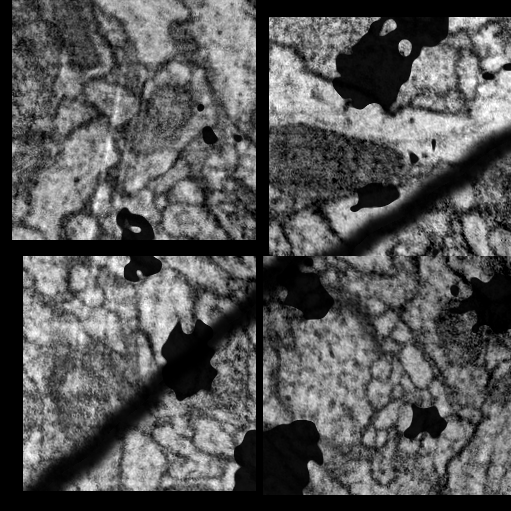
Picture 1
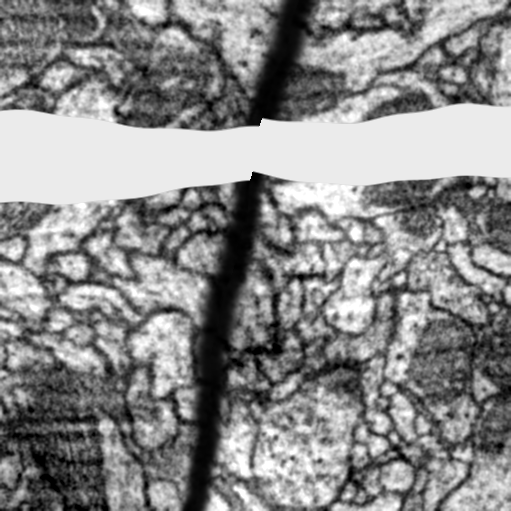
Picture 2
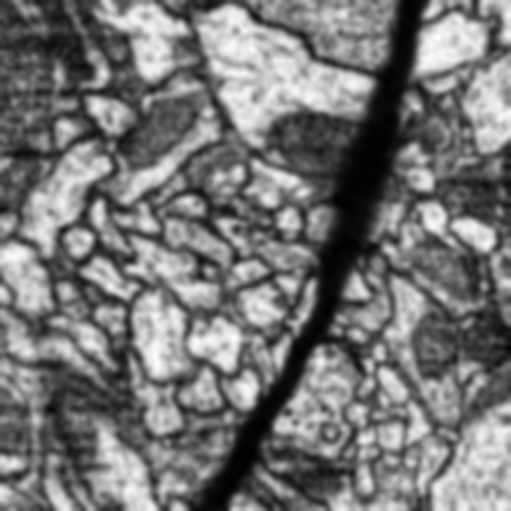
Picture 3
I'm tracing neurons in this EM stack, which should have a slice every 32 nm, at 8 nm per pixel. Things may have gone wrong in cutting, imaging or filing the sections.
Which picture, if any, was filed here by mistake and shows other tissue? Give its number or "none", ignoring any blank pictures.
none

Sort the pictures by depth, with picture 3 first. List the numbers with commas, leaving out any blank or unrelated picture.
3, 1, 2

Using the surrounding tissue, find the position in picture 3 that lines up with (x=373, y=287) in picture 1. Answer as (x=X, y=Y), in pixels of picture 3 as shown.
(x=355, y=315)

